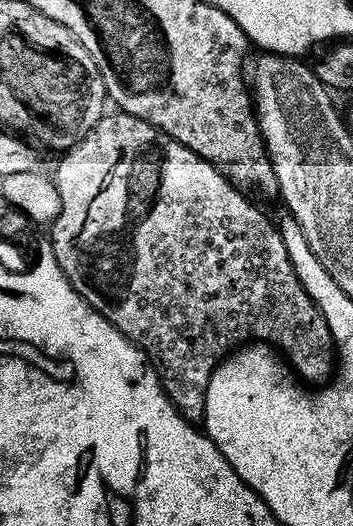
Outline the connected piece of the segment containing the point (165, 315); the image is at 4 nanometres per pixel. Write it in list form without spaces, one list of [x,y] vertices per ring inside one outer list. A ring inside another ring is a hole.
[[[104,113],[103,119],[82,140],[60,157],[63,159],[60,160],[59,167],[53,171],[55,187],[61,196],[61,212],[55,221],[50,223],[49,245],[61,272],[71,281],[72,288],[93,309],[101,312],[101,316],[105,316],[109,324],[117,327],[130,342],[134,342],[147,355],[148,363],[158,372],[163,390],[170,396],[175,409],[192,424],[198,423],[205,412],[205,392],[209,388],[211,373],[224,358],[244,344],[270,344],[282,351],[292,367],[315,366],[315,378],[319,381],[316,383],[326,383],[337,366],[337,354],[333,349],[329,324],[317,308],[317,304],[305,292],[301,280],[297,280],[297,272],[289,260],[289,252],[285,248],[285,240],[279,235],[278,225],[274,221],[270,222],[243,195],[246,193],[240,187],[234,186],[211,162],[206,162],[201,156],[197,156],[168,134],[153,128],[145,120],[132,114],[114,113]]]

